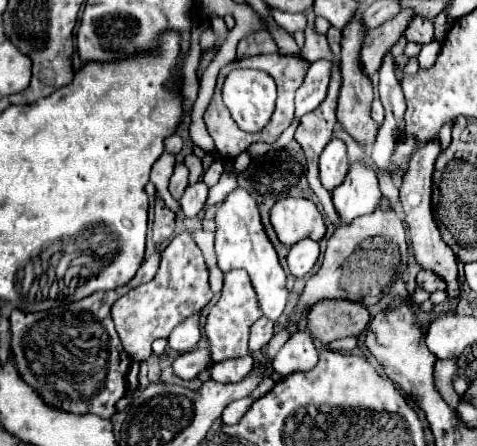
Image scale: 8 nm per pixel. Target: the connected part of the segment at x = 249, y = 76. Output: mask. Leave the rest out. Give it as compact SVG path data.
M235 69L225 79L223 101L229 107L231 117L235 119L235 123L247 133L259 133L271 121L271 115L275 111L275 99L277 99L275 79L271 79L269 73L249 71L249 69Z

